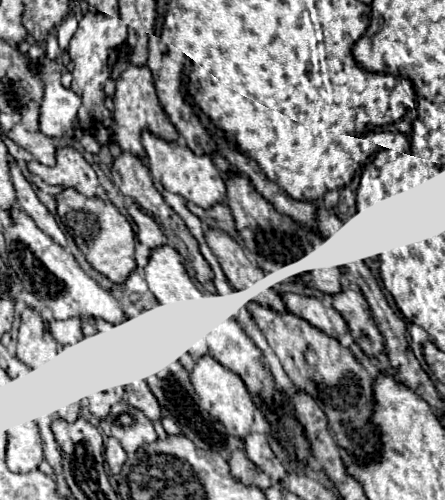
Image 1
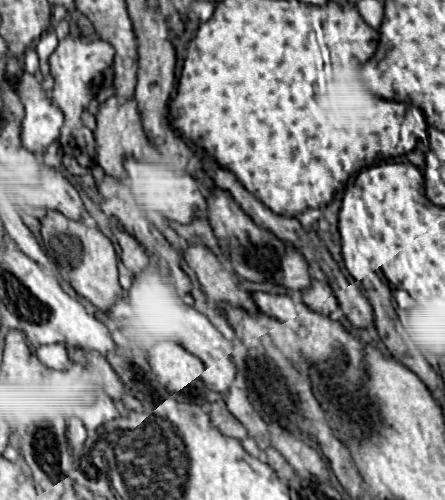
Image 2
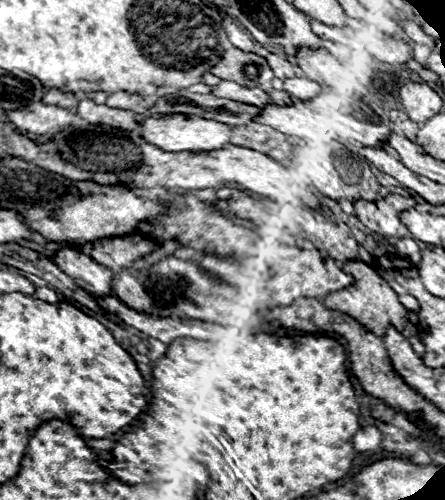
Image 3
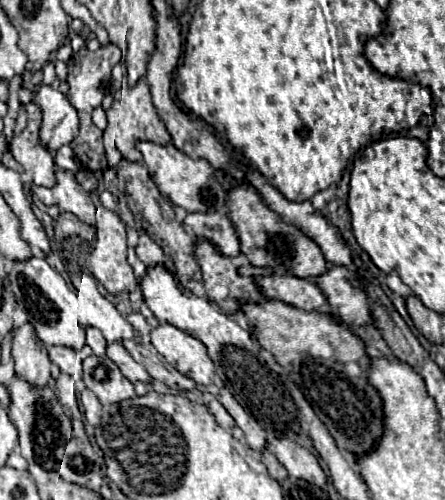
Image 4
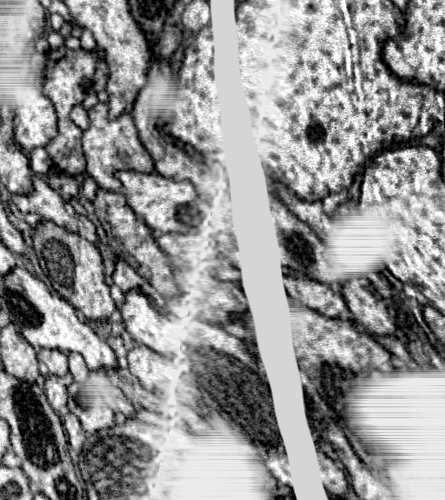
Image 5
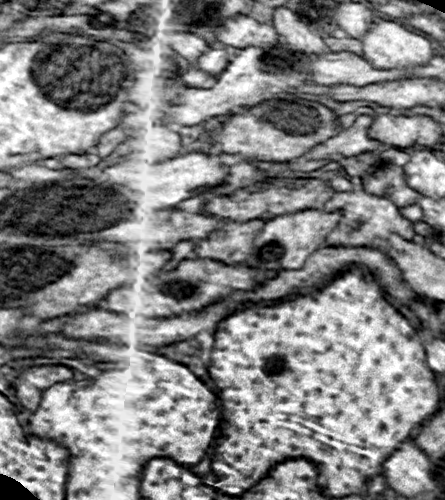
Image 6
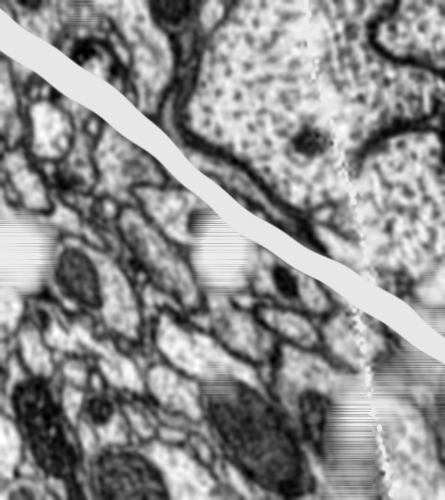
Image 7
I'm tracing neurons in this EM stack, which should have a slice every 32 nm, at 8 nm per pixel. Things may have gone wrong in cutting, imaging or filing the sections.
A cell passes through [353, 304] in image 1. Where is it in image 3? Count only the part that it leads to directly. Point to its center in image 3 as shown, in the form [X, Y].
[88, 275]

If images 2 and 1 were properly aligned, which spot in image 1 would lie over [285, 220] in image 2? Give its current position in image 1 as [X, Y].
[306, 207]

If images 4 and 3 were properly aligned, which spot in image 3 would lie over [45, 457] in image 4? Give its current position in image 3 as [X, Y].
[258, 1]

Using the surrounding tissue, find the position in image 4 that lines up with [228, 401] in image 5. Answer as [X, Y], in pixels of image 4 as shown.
[243, 393]

